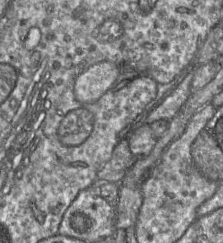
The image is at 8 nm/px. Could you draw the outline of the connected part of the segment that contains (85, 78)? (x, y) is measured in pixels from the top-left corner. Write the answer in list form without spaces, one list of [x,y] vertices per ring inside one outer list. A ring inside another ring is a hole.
[[[112,62],[91,65],[75,80],[75,98],[82,103],[96,102],[113,86],[118,75],[118,67]]]

